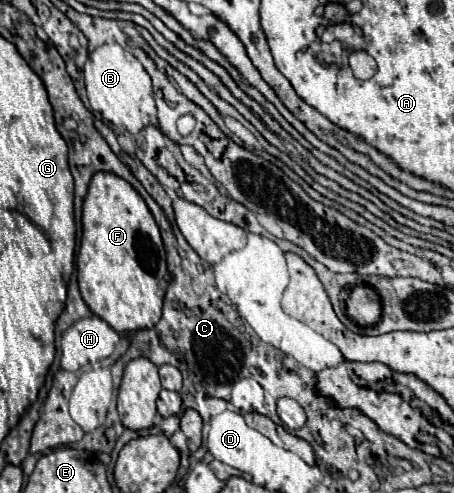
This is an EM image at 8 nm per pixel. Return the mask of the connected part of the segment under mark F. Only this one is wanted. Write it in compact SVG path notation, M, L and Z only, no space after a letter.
M98 171L90 179L82 205L82 239L76 257L76 269L82 299L92 309L92 313L100 315L116 331L130 333L138 329L150 329L160 321L162 301L170 281L160 229L140 193L116 173Z

